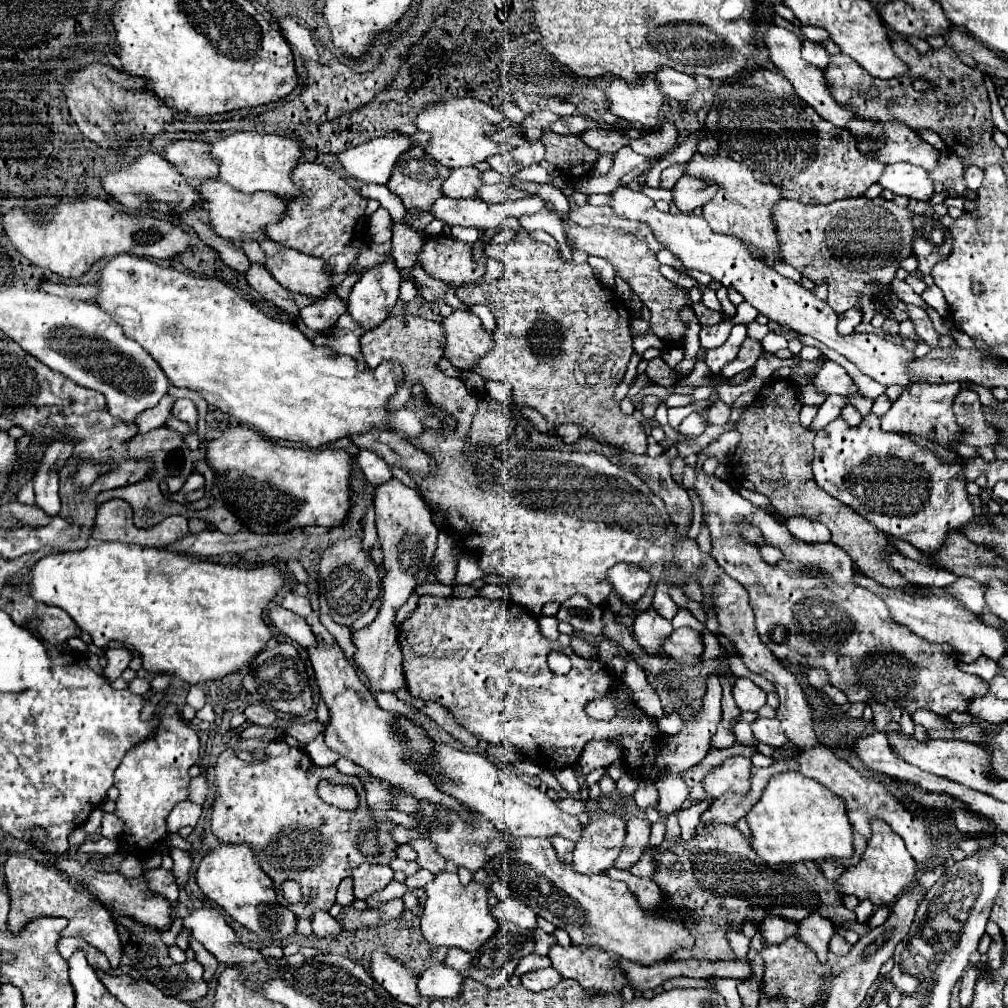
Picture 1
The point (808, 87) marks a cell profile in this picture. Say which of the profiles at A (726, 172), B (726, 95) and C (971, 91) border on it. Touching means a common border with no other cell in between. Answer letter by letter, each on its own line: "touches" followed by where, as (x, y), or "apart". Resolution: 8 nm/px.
A: apart
B: touches (807, 102)
C: touches (826, 87)

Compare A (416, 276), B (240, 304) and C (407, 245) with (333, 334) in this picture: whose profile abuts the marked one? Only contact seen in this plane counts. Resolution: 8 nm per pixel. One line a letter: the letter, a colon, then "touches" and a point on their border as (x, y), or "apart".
A: apart
B: touches (334, 351)
C: apart

